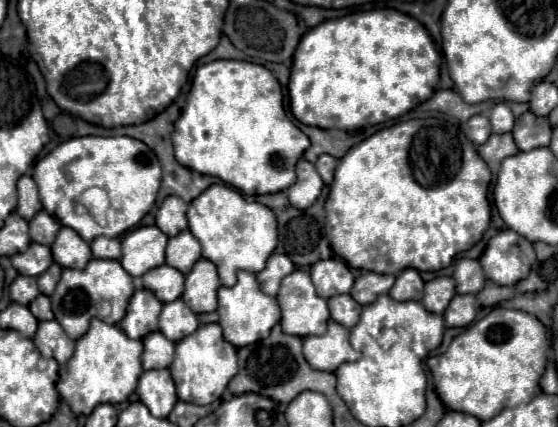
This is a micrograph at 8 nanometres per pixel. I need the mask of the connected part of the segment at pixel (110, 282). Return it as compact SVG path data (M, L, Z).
M92 259L86 269L64 269L62 279L56 285L52 301L52 311L56 321L66 329L66 335L70 339L78 339L86 335L86 329L90 325L90 319L98 318L118 325L122 317L126 315L126 305L130 301L130 293L134 293L134 281L132 277L122 269L120 261L112 259Z

